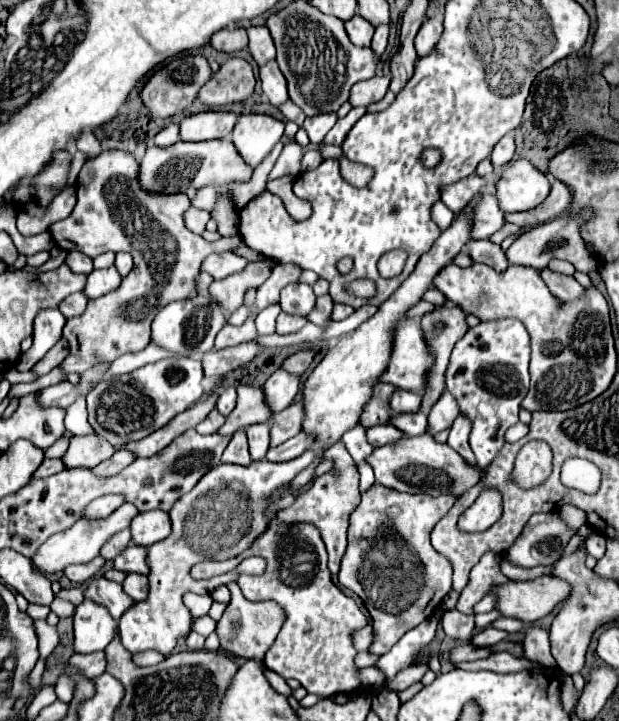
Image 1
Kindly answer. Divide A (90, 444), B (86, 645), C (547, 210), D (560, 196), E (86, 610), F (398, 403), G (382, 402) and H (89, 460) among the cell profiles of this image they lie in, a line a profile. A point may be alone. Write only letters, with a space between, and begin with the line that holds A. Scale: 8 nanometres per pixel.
A H
B E
C D
F
G

